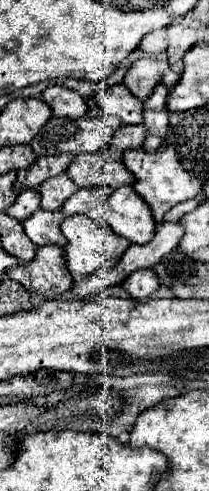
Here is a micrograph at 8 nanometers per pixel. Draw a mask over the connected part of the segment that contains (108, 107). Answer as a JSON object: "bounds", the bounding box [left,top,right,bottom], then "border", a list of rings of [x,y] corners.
{"bounds":[95,84,143,124],"border":[[[125,84],[111,86],[95,96],[97,104],[103,112],[115,114],[123,120],[123,124],[139,124],[143,122],[143,102],[135,98]]]}

